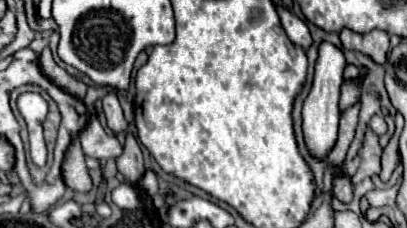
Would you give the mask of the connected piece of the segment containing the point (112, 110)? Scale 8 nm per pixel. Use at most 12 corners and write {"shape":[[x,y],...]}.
{"shape":[[114,94],[102,98],[106,124],[114,134],[128,132]]}

